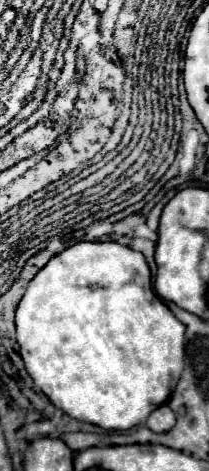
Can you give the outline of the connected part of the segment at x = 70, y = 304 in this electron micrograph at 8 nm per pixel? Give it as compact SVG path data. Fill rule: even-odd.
M77 242L75 246L63 250L61 254L53 256L29 282L19 306L17 306L17 342L19 342L19 354L25 362L25 368L29 376L33 378L33 388L37 392L43 392L53 406L63 410L75 420L89 422L95 426L101 426L105 430L131 430L135 426L143 426L147 422L147 416L161 404L165 404L183 372L183 358L185 358L185 324L179 322L173 312L159 300L159 296L153 292L151 286L151 270L143 258L141 252L135 252L127 246L121 246L117 242Z

